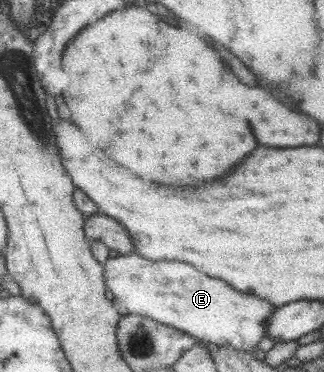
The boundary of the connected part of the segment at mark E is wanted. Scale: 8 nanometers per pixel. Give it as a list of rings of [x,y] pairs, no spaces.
[[[131,253],[108,258],[102,264],[102,273],[112,307],[120,316],[129,313],[151,318],[190,334],[201,344],[254,350],[264,337],[267,319],[274,313],[273,309],[276,309],[266,300],[239,294],[225,282],[205,276],[185,262],[153,262]]]

